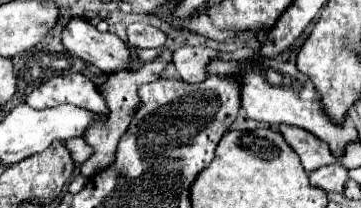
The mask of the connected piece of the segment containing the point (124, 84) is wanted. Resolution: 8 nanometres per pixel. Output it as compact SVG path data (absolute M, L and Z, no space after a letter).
M164 51L158 59L146 63L140 71L118 71L114 75L110 75L102 85L100 85L100 95L102 99L106 99L106 105L108 105L108 121L106 123L94 123L94 127L90 127L84 135L84 139L94 147L94 155L82 163L80 167L80 173L84 177L92 177L96 175L98 171L104 171L110 163L114 163L114 151L116 151L116 145L118 145L118 139L126 133L132 117L134 117L134 107L138 103L138 87L144 85L144 83L150 83L150 81L156 81L162 71L172 63L172 53L170 51Z

